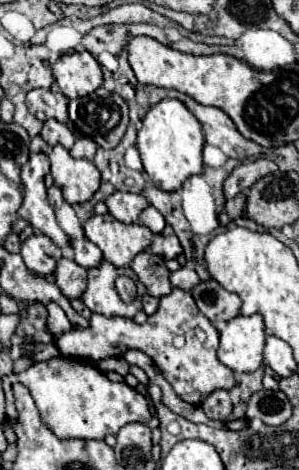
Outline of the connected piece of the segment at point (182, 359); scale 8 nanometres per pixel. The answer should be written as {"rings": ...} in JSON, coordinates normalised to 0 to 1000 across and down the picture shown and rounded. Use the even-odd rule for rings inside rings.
{"rings":[[[582,613],[575,626],[535,634],[528,660],[495,672],[482,689],[455,689],[435,677],[355,677],[341,668],[308,668],[301,694],[274,702],[234,702],[201,715],[194,745],[207,757],[234,762],[314,762],[348,766],[368,757],[408,757],[428,745],[468,745],[508,762],[542,800],[575,817],[582,834],[629,860],[669,864],[696,838],[716,830],[776,830],[789,821],[783,791],[756,783],[729,757],[729,702],[709,685],[656,655],[656,643],[635,621]],[[609,711],[622,732],[609,740],[575,736],[575,715]]]}

